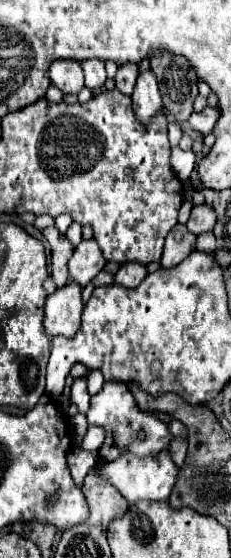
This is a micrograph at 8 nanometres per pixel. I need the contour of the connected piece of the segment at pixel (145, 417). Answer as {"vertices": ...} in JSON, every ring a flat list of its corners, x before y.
{"vertices":[[106,381,100,393,92,397,86,417,88,417,88,425,96,425,106,431,106,439,102,447,98,449,98,457,102,461,114,461,116,457,126,455,126,453,136,455,140,459,156,457,158,453,168,449,172,443,172,433,170,433,168,423,160,421,154,411,142,409,124,383]]}

